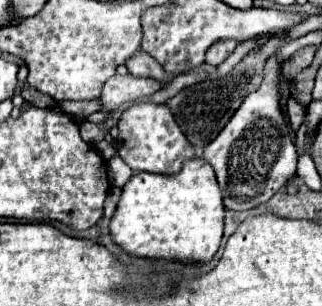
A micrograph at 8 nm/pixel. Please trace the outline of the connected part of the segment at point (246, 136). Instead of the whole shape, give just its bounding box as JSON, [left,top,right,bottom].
[203,57,297,211]

